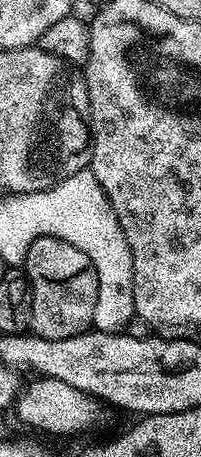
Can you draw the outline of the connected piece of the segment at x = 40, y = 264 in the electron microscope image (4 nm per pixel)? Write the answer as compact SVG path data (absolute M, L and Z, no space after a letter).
M39 236L29 246L25 261L27 281L31 283L33 314L30 331L41 338L73 338L94 325L97 310L97 274L89 258L77 246L61 238Z

